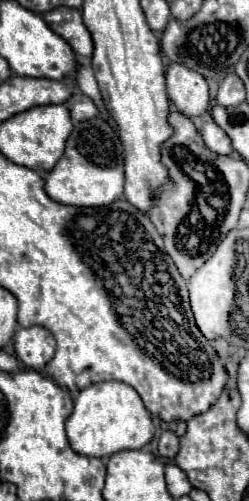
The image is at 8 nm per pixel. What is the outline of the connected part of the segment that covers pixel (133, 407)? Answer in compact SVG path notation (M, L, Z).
M101 381L85 387L65 421L71 447L87 457L107 459L121 449L141 449L153 439L155 427L139 393L123 381Z

